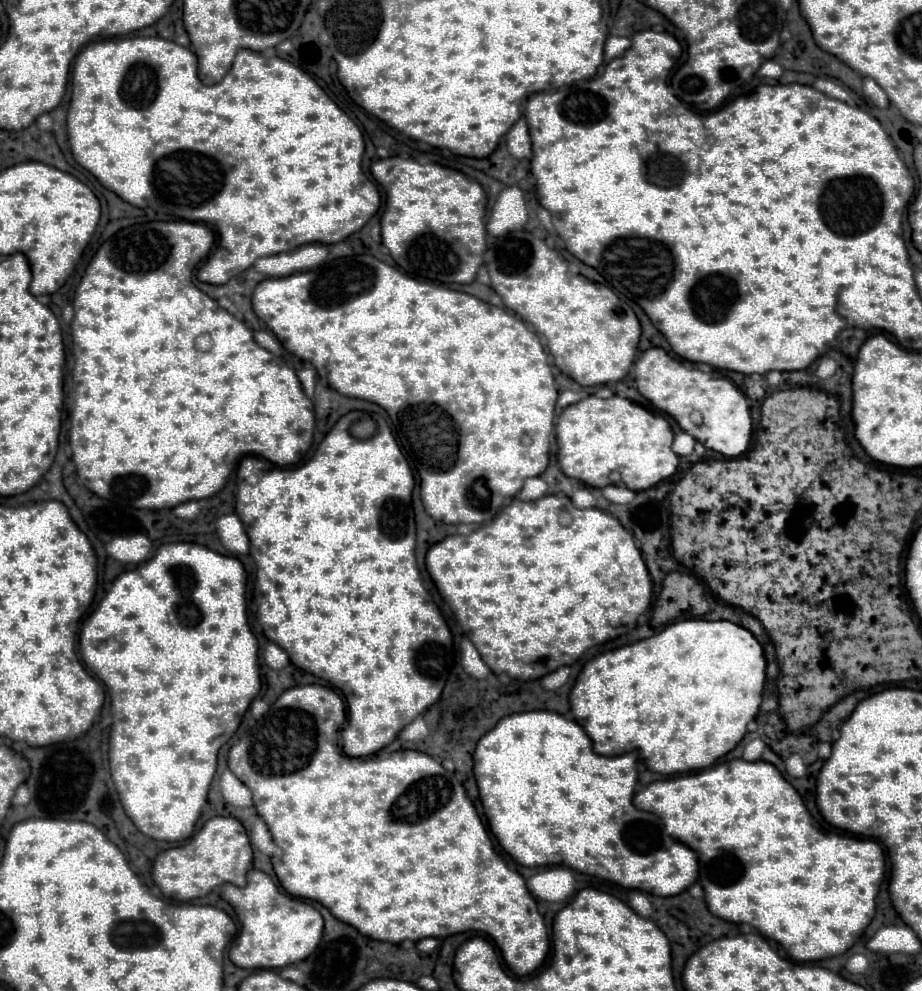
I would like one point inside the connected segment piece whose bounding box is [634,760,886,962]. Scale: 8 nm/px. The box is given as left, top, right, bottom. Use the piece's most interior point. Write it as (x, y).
(763, 862)

